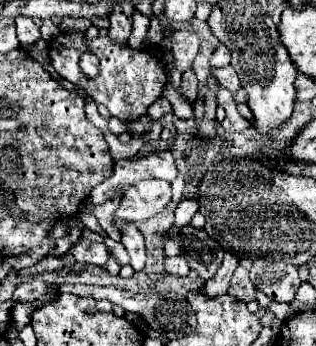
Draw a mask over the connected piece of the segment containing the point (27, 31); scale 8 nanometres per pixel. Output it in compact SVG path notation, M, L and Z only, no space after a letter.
M16 18L16 30L18 30L20 48L28 48L40 40L40 30L30 18Z

